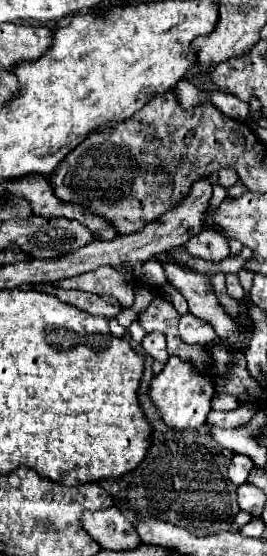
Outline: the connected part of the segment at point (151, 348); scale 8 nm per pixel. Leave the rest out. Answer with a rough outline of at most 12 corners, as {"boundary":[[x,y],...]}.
{"boundary":[[161,332],[145,334],[141,346],[159,362],[167,362],[167,344]]}

